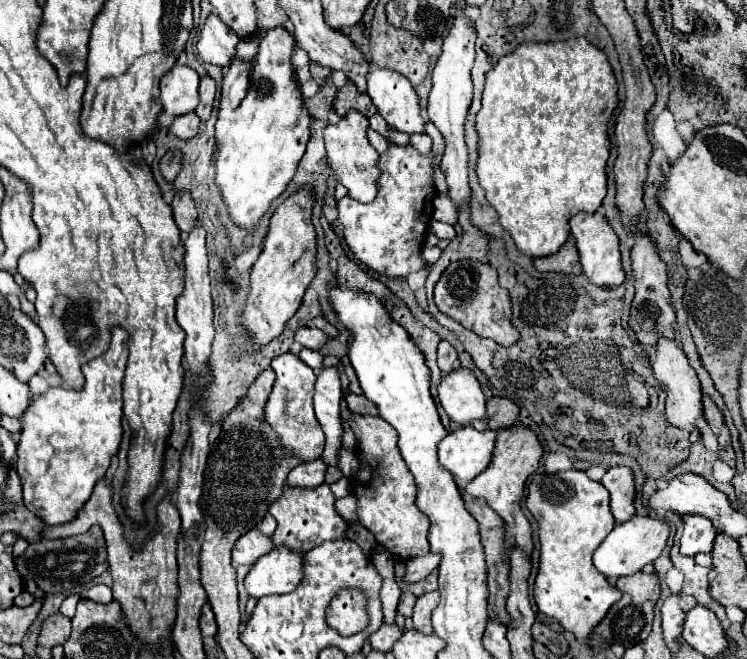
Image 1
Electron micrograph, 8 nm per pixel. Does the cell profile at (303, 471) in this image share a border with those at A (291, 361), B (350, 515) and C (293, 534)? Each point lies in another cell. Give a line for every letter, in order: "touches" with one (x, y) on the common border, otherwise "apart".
A: touches (310, 461)
B: apart
C: touches (303, 488)

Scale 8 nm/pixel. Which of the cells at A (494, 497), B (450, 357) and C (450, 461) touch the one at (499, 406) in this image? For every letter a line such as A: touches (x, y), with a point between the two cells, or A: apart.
A: touches (508, 426)
B: apart
C: touches (483, 429)

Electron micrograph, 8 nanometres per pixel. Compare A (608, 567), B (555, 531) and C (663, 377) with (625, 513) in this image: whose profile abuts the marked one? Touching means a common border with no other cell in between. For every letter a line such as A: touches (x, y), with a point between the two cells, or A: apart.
A: touches (626, 520)
B: touches (609, 501)
C: apart

